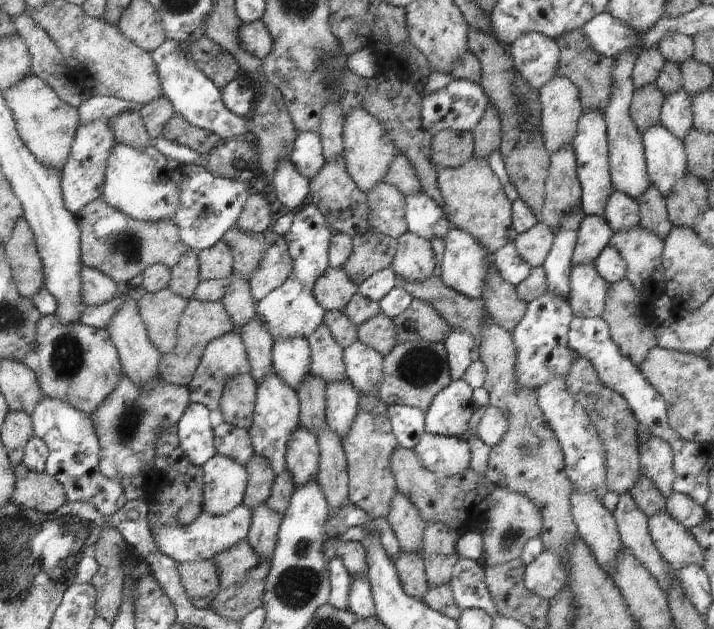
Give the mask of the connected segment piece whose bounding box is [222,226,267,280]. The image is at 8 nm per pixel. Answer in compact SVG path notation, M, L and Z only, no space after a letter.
M234 226L223 236L222 240L231 250L234 274L250 280L267 249L264 235L262 233L242 233Z

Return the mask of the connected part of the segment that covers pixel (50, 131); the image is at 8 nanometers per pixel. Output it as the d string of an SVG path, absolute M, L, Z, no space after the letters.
M34 74L23 78L3 94L8 108L12 111L15 127L22 142L46 169L60 167L61 172L69 157L70 147L79 125L78 109L60 100L54 90Z

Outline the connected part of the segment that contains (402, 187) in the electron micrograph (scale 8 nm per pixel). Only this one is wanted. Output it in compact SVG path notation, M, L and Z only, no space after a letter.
M400 152L394 157L388 172L384 175L384 181L394 185L405 197L422 192L416 169Z

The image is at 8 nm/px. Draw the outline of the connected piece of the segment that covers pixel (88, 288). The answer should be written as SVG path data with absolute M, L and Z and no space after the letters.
M81 266L81 297L85 305L98 305L110 302L116 292L118 283L114 282L107 274L92 267Z

